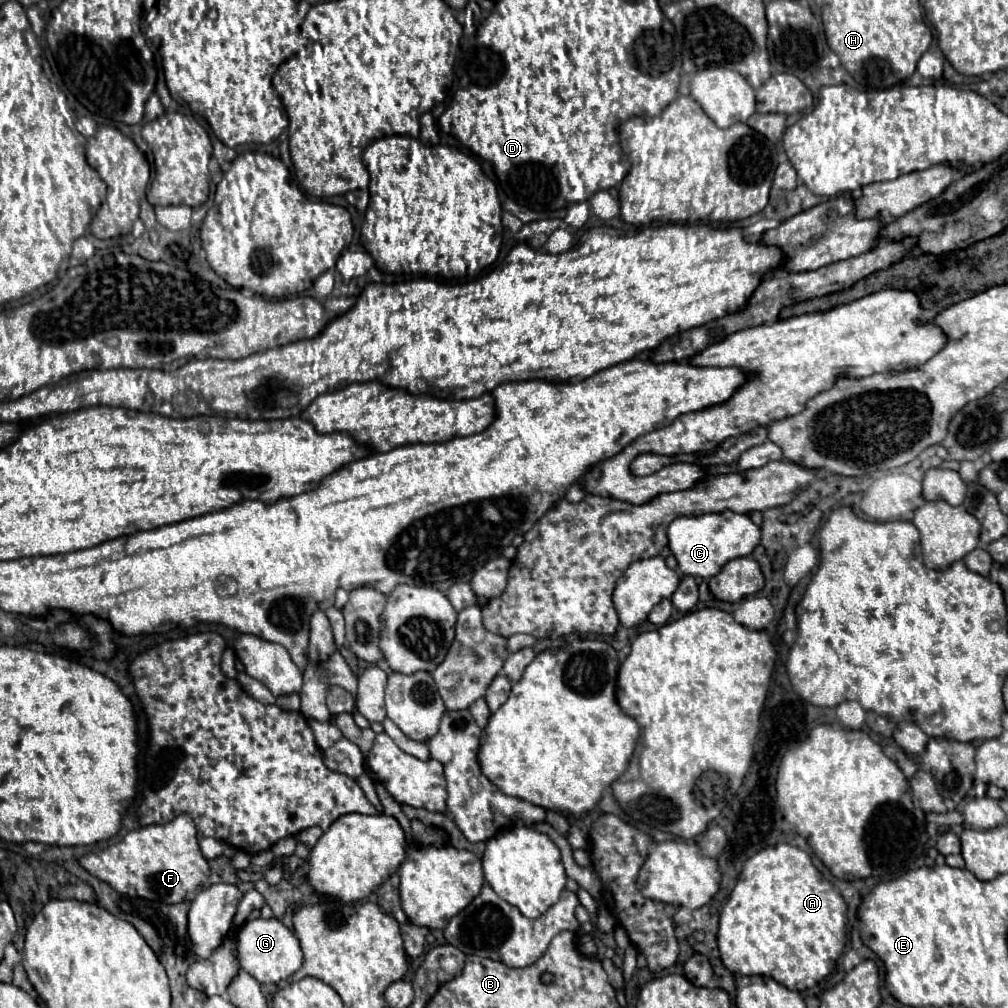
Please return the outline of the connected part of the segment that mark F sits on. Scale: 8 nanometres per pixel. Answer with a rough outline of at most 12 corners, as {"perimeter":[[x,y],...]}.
{"perimeter":[[187,814],[81,856],[119,894],[181,902],[209,878]]}

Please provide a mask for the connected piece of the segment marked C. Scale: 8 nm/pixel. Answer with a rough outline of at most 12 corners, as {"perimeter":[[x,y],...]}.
{"perimeter":[[749,516],[675,518],[669,550],[687,576],[711,578],[749,556],[761,530]]}

